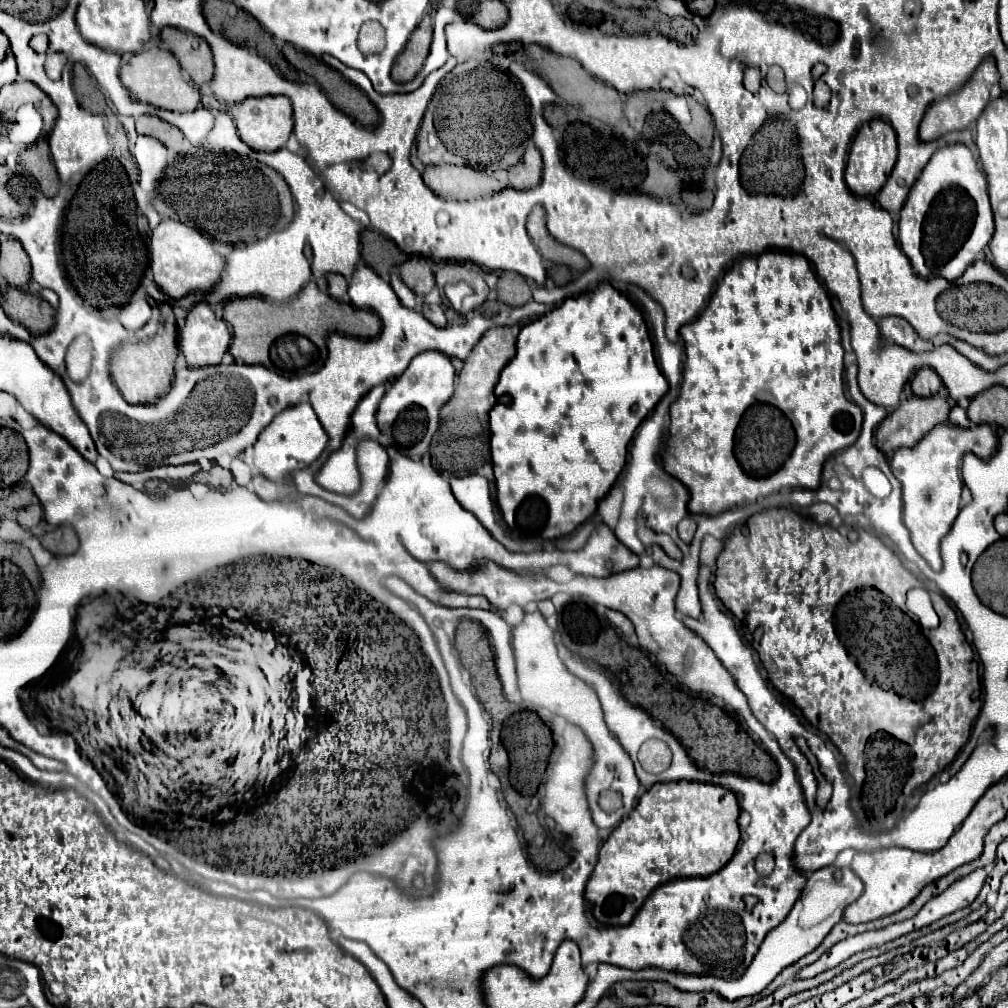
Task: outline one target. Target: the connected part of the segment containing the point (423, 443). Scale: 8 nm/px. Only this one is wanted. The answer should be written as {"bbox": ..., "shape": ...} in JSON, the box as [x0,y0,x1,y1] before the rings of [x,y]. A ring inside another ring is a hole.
{"bbox":[376,351,456,459],"shape":[[[424,351],[418,353],[410,361],[408,369],[390,385],[388,393],[378,405],[376,419],[382,433],[388,435],[388,429],[392,431],[394,445],[402,455],[414,459],[420,459],[424,455],[432,435],[440,427],[440,407],[454,393],[454,379],[456,379],[456,369],[448,355],[436,351]]]}

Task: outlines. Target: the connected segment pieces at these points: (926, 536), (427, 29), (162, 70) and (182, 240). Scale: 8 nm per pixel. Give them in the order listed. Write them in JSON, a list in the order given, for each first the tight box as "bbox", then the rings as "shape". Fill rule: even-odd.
[{"bbox":[890,421,998,571],"shape":[[[950,421],[936,425],[928,431],[922,441],[914,447],[900,447],[894,451],[890,461],[894,477],[902,483],[902,503],[904,503],[904,525],[912,535],[916,551],[928,561],[928,565],[938,571],[942,569],[940,539],[950,531],[954,517],[960,513],[960,493],[962,493],[962,455],[972,451],[974,455],[988,459],[998,445],[998,437],[988,423],[960,427]]]},{"bbox":[392,15,432,83],"shape":[[[426,15],[422,23],[414,29],[410,41],[406,43],[404,51],[398,55],[394,67],[392,67],[392,79],[396,83],[406,83],[416,77],[416,73],[422,69],[432,43],[432,21]]]},{"bbox":[120,47,200,111],"shape":[[[152,47],[148,51],[142,51],[138,55],[134,55],[120,71],[120,79],[124,83],[124,87],[138,99],[144,103],[150,103],[154,107],[162,107],[168,111],[194,111],[200,105],[200,91],[188,83],[182,77],[180,65],[176,61],[176,57],[170,51]]]},{"bbox":[150,219,224,299],"shape":[[[162,219],[150,237],[150,267],[158,287],[168,297],[180,299],[186,293],[210,291],[212,285],[216,285],[216,281],[220,279],[224,261],[222,255],[212,249],[212,243],[196,229],[174,219]]]}]

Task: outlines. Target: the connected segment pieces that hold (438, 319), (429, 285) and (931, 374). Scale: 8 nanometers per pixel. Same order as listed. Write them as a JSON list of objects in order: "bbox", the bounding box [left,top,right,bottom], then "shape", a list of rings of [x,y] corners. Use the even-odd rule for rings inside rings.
[{"bbox":[422,305,446,327],"shape":[[[422,305],[422,315],[434,323],[436,327],[444,327],[446,325],[446,317],[444,317],[444,309],[440,305]]]},{"bbox":[400,257,434,295],"shape":[[[410,257],[402,263],[400,277],[416,295],[426,295],[434,289],[434,273],[430,261],[424,257]]]},{"bbox":[912,367,942,397],"shape":[[[922,367],[916,371],[916,375],[912,377],[912,391],[914,395],[920,395],[920,397],[928,397],[928,395],[934,395],[942,389],[942,381],[938,377],[938,373],[932,369],[932,367]]]}]

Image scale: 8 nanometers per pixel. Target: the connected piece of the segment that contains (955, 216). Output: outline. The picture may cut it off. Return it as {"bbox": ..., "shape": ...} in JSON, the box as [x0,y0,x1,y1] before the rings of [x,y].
{"bbox":[898,143,994,281],"shape":[[[964,143],[944,145],[930,157],[916,185],[912,185],[908,193],[898,223],[900,223],[900,233],[898,233],[900,247],[906,253],[906,257],[912,261],[912,267],[920,277],[930,279],[930,275],[934,275],[954,281],[964,273],[968,265],[976,261],[978,253],[984,251],[984,247],[994,235],[994,213],[990,207],[988,183],[984,171],[980,169],[980,163],[974,159],[972,151]]]}

